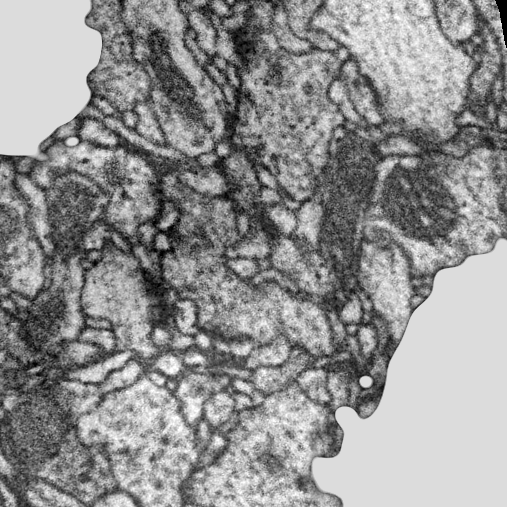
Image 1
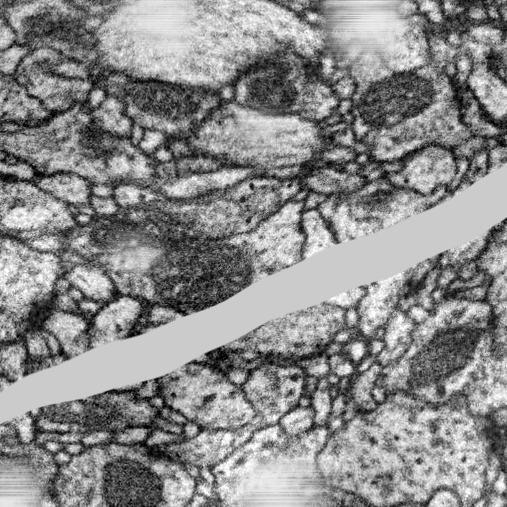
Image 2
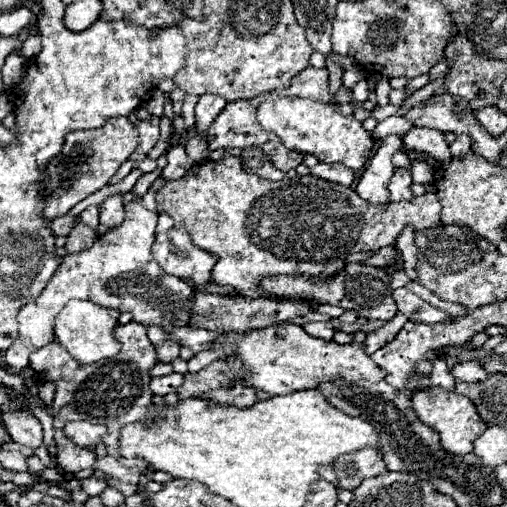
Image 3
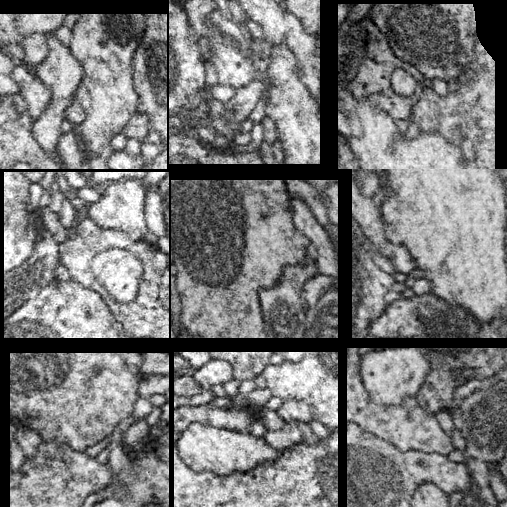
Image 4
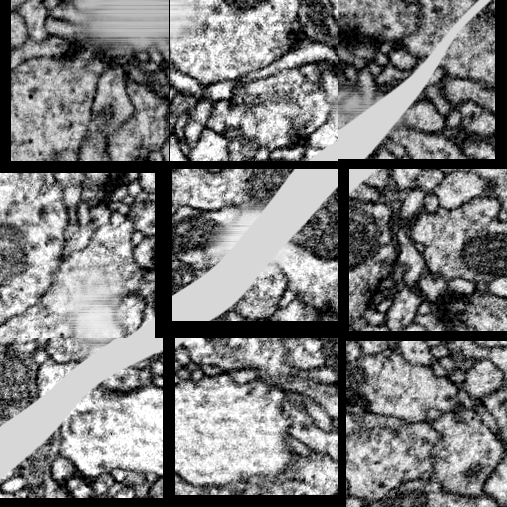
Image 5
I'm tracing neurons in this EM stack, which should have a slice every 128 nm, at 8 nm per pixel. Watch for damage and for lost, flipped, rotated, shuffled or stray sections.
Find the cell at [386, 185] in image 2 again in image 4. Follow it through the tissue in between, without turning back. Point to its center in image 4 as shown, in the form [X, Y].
[326, 379]

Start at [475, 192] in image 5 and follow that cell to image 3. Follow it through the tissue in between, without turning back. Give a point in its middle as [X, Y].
[302, 226]

